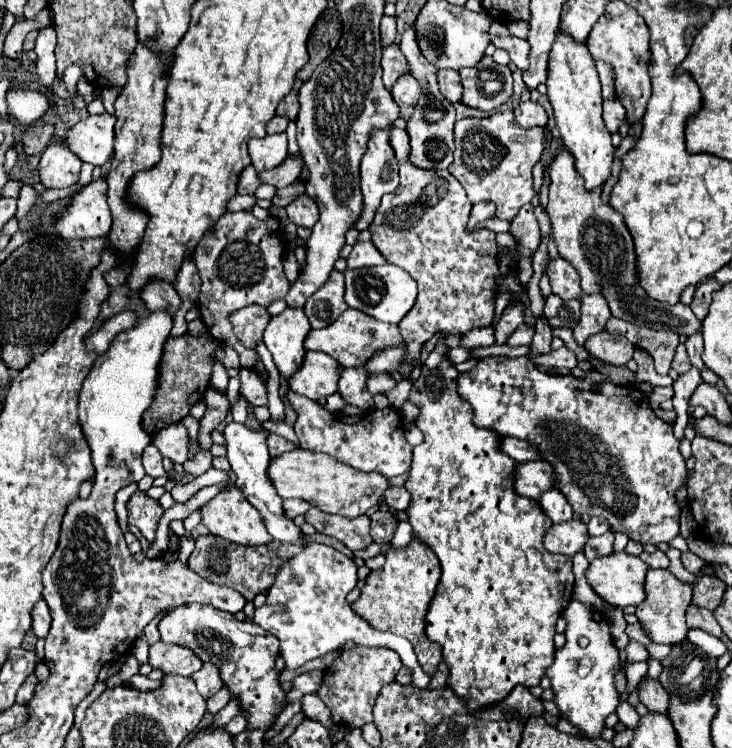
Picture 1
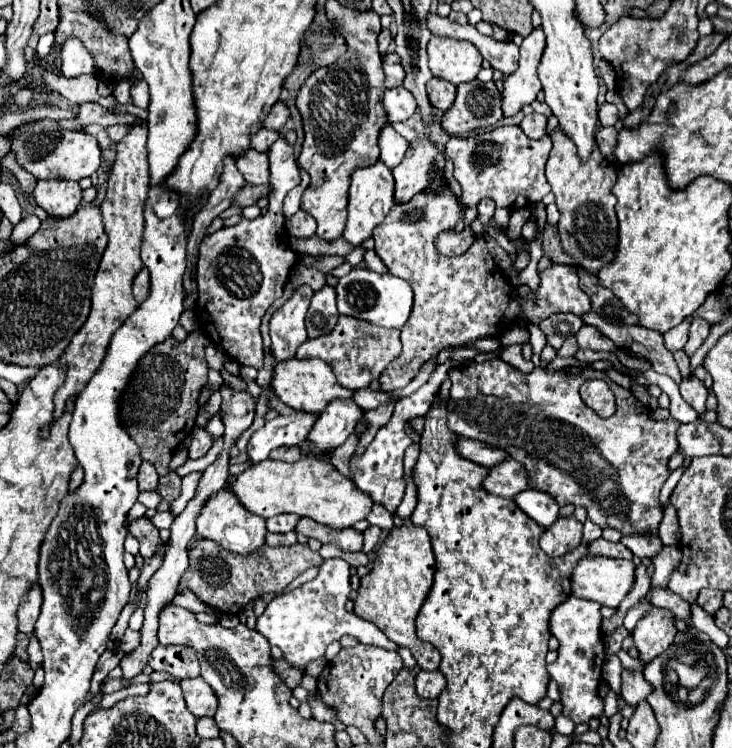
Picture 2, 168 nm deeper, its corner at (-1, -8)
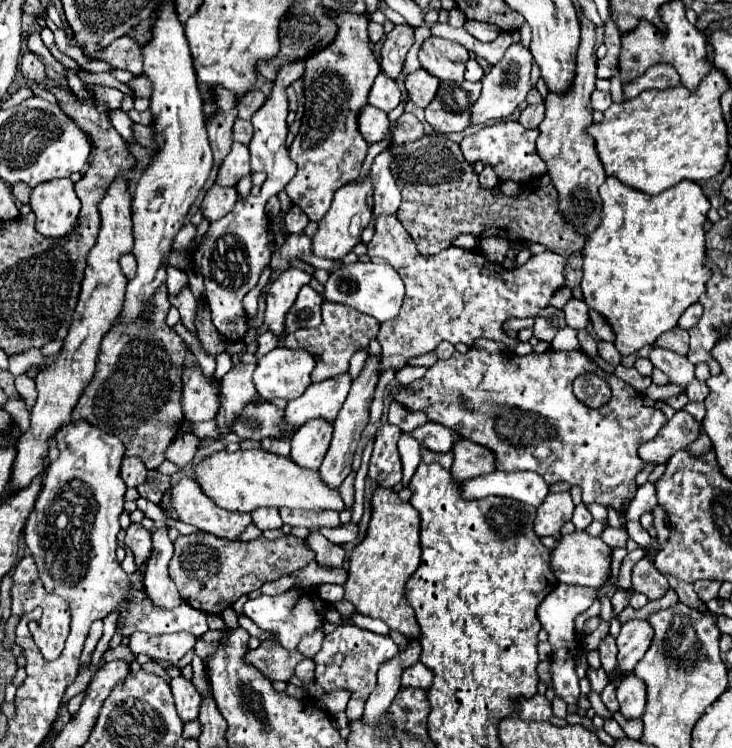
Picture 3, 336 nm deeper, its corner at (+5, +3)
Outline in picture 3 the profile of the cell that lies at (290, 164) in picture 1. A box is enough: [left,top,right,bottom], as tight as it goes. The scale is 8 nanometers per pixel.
[199,185,237,221]

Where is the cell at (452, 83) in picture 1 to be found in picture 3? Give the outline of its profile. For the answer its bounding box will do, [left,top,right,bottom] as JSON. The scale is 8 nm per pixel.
[405,69,439,107]

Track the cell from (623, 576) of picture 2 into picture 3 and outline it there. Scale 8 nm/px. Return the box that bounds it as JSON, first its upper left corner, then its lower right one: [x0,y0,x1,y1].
[551,531,611,587]

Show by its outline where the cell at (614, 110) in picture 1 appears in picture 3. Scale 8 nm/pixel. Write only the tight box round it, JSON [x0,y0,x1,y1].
[591,91,613,111]

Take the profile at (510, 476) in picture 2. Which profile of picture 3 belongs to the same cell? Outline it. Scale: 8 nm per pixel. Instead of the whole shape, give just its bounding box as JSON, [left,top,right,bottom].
[451,439,495,481]

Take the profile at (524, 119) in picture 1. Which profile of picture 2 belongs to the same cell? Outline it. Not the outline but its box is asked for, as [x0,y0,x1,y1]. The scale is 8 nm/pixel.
[521,112,547,138]

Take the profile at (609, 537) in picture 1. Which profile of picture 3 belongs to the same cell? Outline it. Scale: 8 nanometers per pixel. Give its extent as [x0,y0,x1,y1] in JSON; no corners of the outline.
[601,527,629,547]

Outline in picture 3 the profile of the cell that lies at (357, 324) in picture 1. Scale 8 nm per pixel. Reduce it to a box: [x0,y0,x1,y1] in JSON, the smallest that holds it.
[283,301,379,381]

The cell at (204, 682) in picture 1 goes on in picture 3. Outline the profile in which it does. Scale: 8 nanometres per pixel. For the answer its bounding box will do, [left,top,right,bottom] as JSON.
[171,677,201,723]

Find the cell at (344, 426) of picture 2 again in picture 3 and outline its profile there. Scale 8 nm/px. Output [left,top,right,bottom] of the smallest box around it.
[291,421,333,469]

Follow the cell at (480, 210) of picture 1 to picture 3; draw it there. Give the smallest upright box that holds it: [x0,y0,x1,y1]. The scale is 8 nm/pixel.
[479,167,499,187]

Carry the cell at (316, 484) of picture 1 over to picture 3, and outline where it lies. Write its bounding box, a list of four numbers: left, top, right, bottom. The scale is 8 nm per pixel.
[193,449,343,513]

